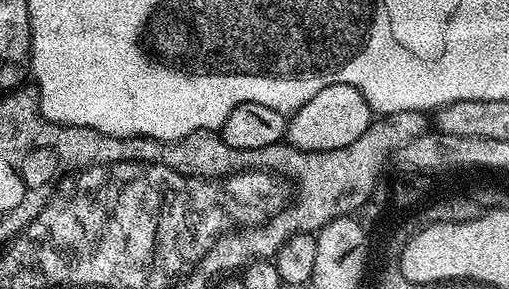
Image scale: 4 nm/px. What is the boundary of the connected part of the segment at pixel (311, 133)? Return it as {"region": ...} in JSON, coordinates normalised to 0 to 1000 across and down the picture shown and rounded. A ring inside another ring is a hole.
{"region":[[[644,294],[644,308],[629,308],[613,349],[605,349],[587,384],[576,388],[566,412],[566,491],[591,522],[642,522],[644,516],[676,516],[676,502],[692,502],[707,460],[727,443],[731,381],[723,353],[692,294]]]}

